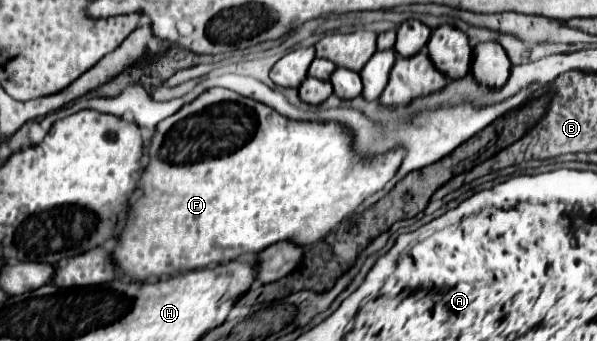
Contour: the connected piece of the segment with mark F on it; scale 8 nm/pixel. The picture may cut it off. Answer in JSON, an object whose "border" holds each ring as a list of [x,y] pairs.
{"border":[[[210,89],[210,91],[202,93],[196,101],[184,105],[172,117],[158,123],[158,127],[156,127],[156,131],[150,139],[150,145],[146,147],[144,157],[146,157],[148,165],[142,169],[142,175],[140,175],[142,197],[128,207],[126,223],[118,233],[118,245],[112,249],[112,257],[114,257],[112,261],[118,265],[118,271],[122,271],[122,275],[132,277],[134,281],[156,281],[162,275],[174,275],[176,271],[192,271],[192,269],[202,269],[202,267],[208,267],[208,265],[218,265],[222,261],[226,263],[226,261],[232,261],[236,257],[252,257],[252,253],[256,255],[264,247],[274,245],[278,241],[292,241],[292,243],[298,243],[298,245],[316,243],[324,235],[328,235],[332,229],[336,229],[338,223],[352,209],[356,209],[368,195],[380,191],[384,187],[384,183],[394,177],[394,173],[396,173],[396,169],[400,167],[400,161],[402,161],[402,149],[396,147],[396,149],[388,151],[386,155],[360,159],[352,149],[352,135],[348,135],[346,129],[336,125],[336,123],[292,121],[292,119],[286,119],[286,117],[278,115],[270,107],[266,107],[266,105],[254,101],[254,99],[242,97],[234,91]]]}

